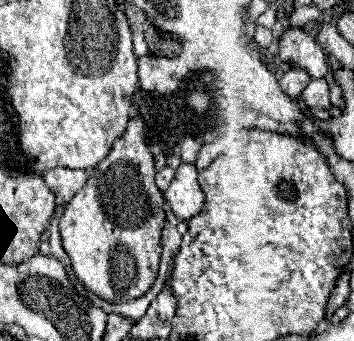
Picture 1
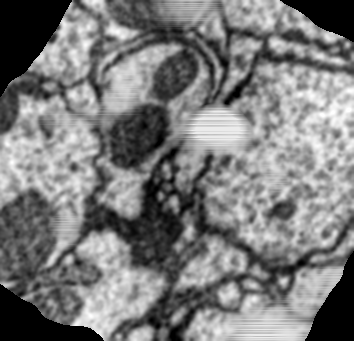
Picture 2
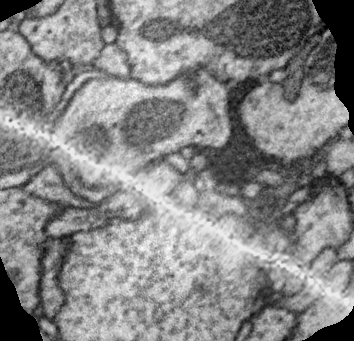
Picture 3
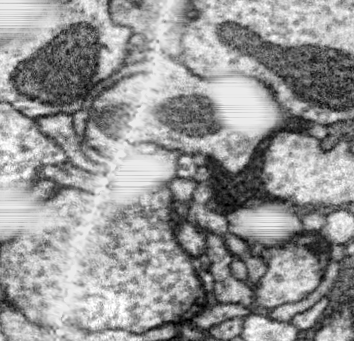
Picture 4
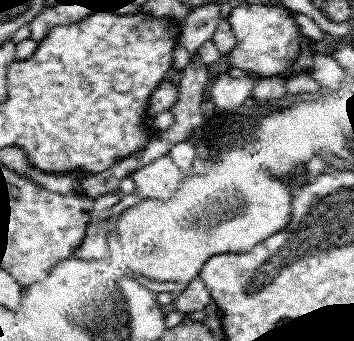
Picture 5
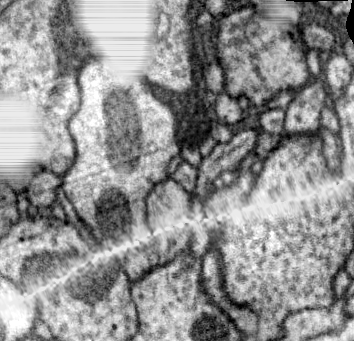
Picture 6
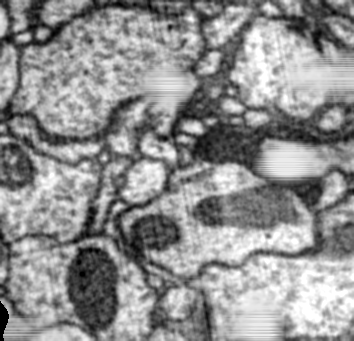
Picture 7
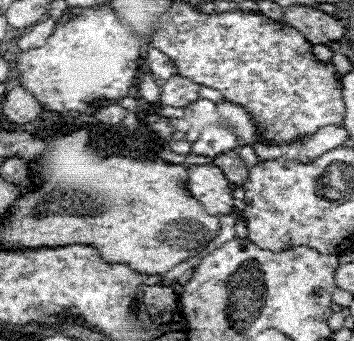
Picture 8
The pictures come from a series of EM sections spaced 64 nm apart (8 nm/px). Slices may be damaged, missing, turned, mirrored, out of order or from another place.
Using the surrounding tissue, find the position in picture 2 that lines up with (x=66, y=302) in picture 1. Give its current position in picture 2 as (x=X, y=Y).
(x=155, y=7)

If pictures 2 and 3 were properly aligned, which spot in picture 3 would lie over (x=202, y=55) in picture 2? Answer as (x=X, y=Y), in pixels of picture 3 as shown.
(x=66, y=178)

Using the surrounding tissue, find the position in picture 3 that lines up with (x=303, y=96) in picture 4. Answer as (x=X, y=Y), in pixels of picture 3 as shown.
(x=250, y=51)

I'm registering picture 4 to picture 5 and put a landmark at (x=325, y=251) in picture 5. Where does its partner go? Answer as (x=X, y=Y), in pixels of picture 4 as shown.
(x=310, y=49)

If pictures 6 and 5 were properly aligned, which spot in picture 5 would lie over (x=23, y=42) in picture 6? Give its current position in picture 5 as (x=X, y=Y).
(x=339, y=276)

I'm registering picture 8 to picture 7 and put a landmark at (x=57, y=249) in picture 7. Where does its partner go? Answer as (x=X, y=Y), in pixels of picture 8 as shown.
(x=287, y=261)

